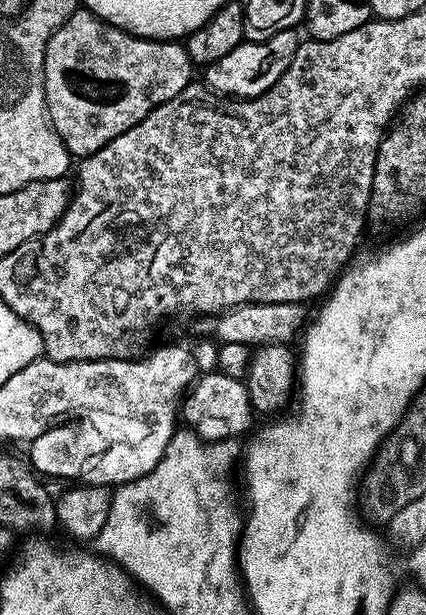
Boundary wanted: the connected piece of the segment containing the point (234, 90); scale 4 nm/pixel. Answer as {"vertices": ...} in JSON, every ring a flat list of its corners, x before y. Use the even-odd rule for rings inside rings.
{"vertices":[[283,29,273,37,267,37,265,41,245,40,238,47,234,47,230,55,218,59,218,63,203,70,203,84,224,99,247,99,262,95,274,83,278,83,286,67,290,67,301,43,301,38,296,35,296,29]]}

